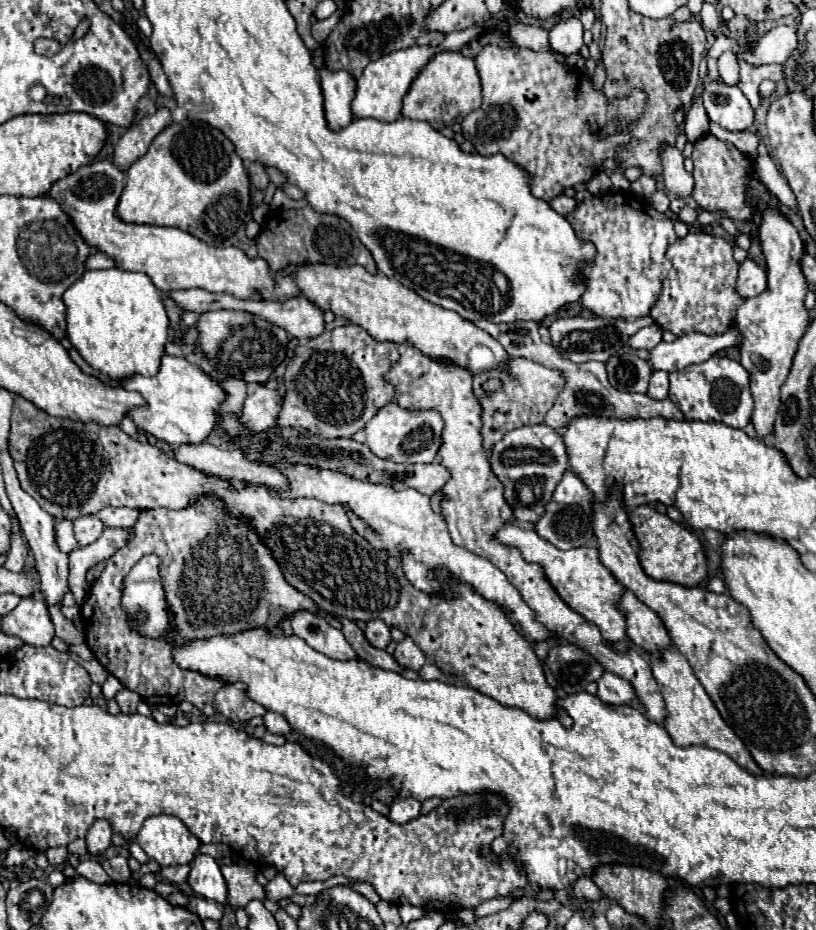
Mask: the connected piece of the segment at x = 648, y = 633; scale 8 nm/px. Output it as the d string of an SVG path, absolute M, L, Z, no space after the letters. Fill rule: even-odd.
M625 590L619 606L627 614L627 636L637 648L645 652L661 652L671 646L669 632L661 618L637 600L631 590Z

